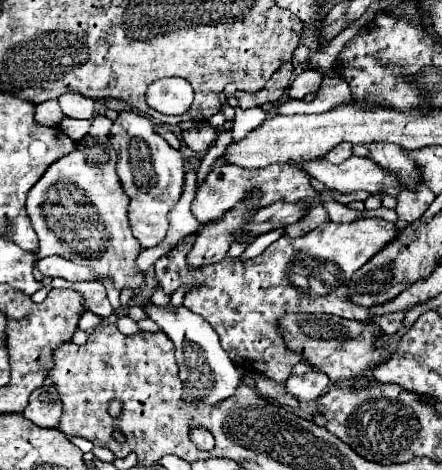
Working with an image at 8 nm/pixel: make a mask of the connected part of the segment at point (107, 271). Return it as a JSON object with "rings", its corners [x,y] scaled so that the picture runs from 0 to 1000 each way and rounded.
{"rings":[[[215,243],[206,251],[206,268],[233,268],[229,285],[197,285],[188,298],[174,302],[174,315],[133,336],[133,345],[120,345],[102,370],[88,379],[88,387],[66,404],[61,413],[61,460],[70,464],[70,477],[88,502],[88,545],[143,545],[161,557],[188,557],[188,566],[206,570],[210,583],[224,591],[251,591],[256,609],[265,617],[278,613],[305,613],[305,621],[328,609],[333,587],[310,574],[310,545],[319,536],[319,519],[305,511],[292,464],[287,464],[287,438],[292,421],[278,404],[278,391],[265,374],[265,328],[251,311],[247,277],[256,268],[256,255],[247,255],[238,243]]]}

